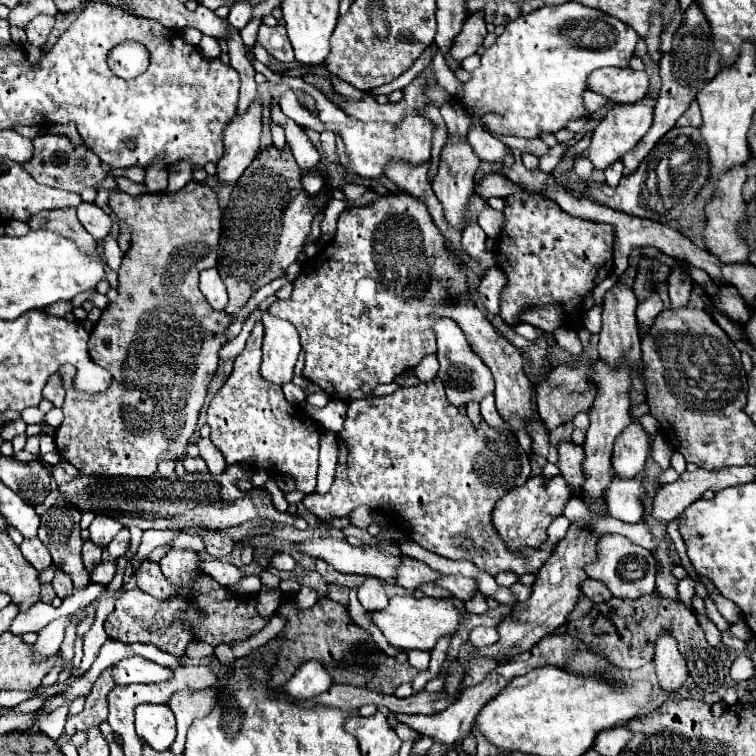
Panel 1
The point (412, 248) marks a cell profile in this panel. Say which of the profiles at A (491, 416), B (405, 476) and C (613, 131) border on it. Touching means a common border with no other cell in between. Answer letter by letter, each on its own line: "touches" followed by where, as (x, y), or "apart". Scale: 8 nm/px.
A: touches (498, 413)
B: touches (360, 398)
C: apart

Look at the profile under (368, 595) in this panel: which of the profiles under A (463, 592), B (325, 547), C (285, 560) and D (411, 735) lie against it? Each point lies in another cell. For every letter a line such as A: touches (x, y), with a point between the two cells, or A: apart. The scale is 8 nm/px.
A: apart
B: touches (375, 577)
C: apart
D: apart

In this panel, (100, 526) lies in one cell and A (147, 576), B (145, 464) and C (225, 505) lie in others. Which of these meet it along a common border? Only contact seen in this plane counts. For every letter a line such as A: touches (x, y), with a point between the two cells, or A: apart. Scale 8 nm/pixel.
A: apart
B: apart
C: touches (111, 518)

